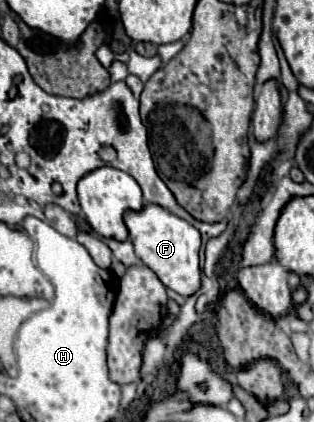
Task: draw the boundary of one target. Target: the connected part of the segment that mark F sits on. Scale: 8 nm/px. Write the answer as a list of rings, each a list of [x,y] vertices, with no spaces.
[[[145,205],[143,211],[129,211],[125,215],[125,225],[129,229],[129,239],[135,247],[137,257],[157,273],[161,283],[167,289],[177,291],[183,297],[191,297],[201,287],[201,267],[199,267],[199,249],[201,249],[201,233],[179,219],[177,215],[165,211],[159,205]]]

